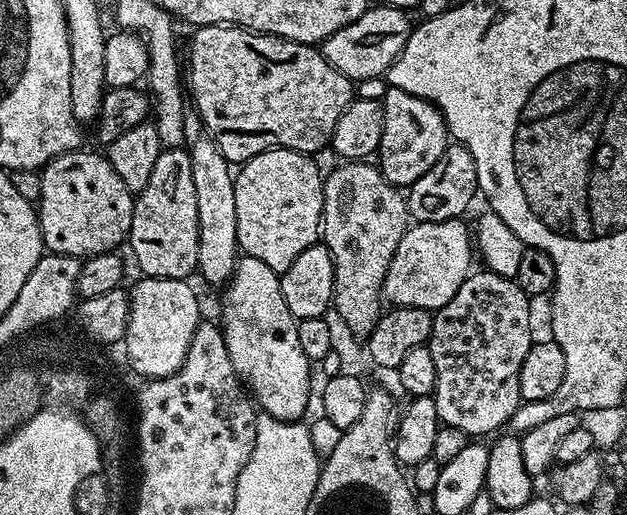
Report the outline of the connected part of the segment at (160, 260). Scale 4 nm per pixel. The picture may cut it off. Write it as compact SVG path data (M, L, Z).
M163 148L157 156L157 164L153 164L153 173L149 176L149 184L134 195L135 207L129 235L131 254L139 265L139 274L148 278L181 278L190 279L199 269L199 225L197 224L197 188L193 188L193 164L189 164L189 156L183 148Z

